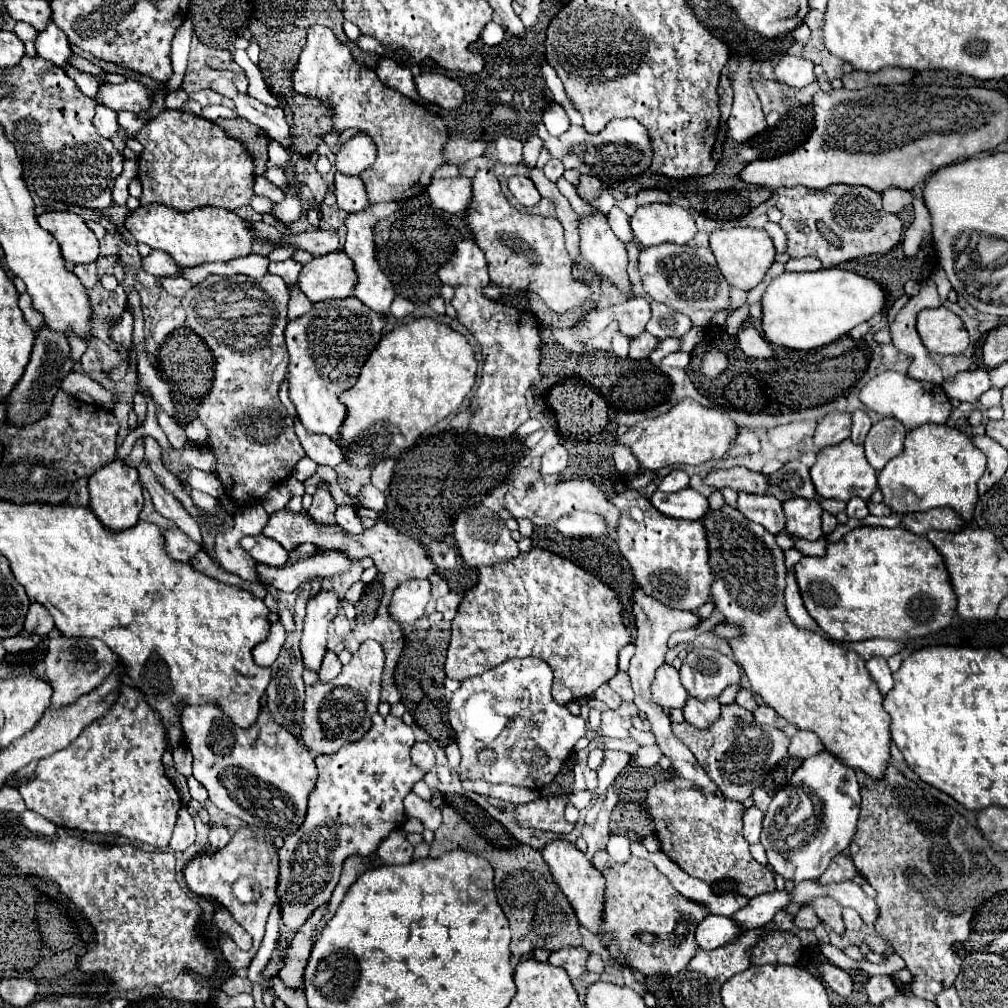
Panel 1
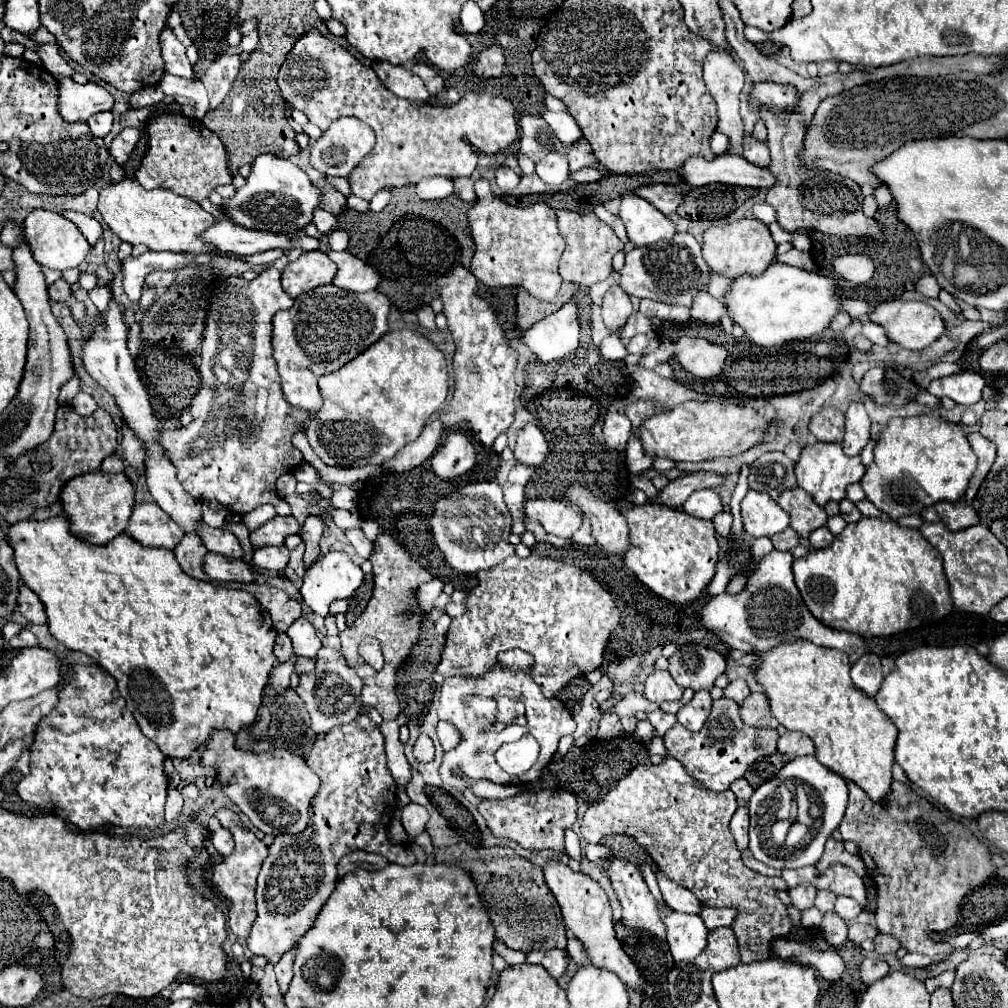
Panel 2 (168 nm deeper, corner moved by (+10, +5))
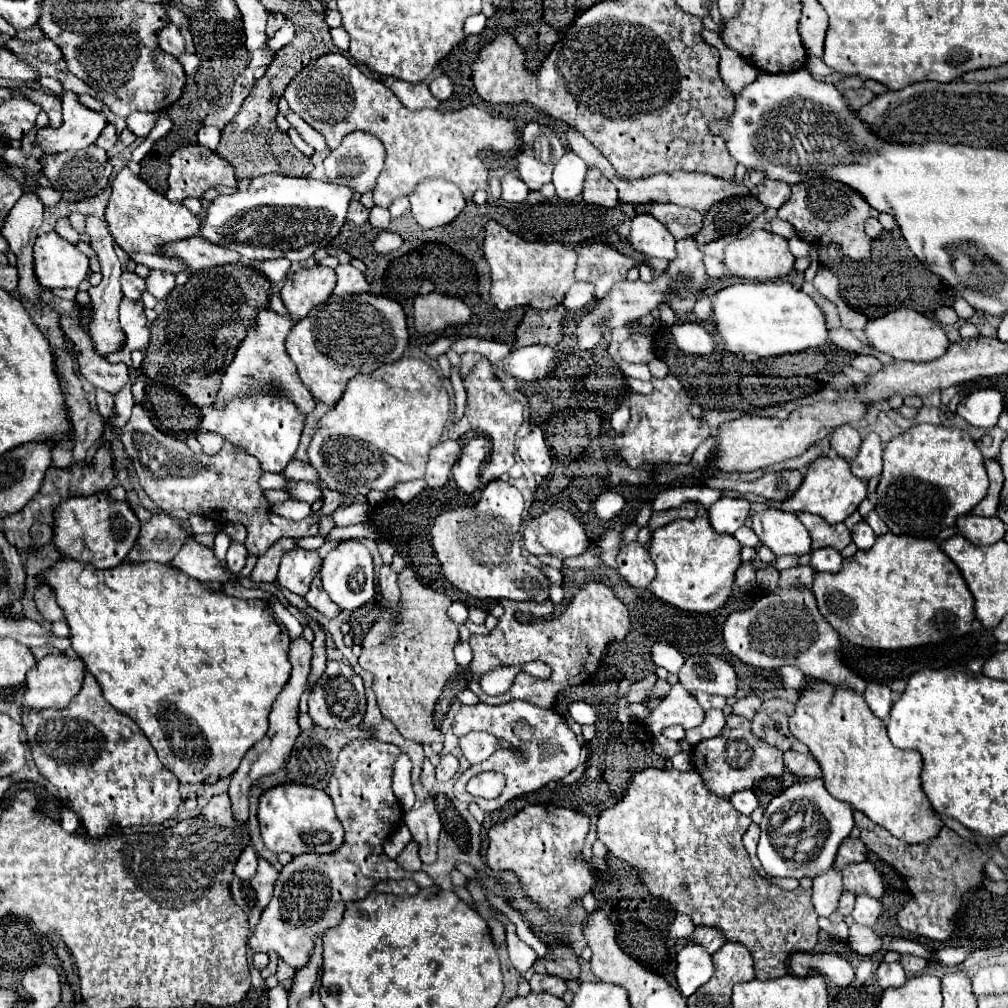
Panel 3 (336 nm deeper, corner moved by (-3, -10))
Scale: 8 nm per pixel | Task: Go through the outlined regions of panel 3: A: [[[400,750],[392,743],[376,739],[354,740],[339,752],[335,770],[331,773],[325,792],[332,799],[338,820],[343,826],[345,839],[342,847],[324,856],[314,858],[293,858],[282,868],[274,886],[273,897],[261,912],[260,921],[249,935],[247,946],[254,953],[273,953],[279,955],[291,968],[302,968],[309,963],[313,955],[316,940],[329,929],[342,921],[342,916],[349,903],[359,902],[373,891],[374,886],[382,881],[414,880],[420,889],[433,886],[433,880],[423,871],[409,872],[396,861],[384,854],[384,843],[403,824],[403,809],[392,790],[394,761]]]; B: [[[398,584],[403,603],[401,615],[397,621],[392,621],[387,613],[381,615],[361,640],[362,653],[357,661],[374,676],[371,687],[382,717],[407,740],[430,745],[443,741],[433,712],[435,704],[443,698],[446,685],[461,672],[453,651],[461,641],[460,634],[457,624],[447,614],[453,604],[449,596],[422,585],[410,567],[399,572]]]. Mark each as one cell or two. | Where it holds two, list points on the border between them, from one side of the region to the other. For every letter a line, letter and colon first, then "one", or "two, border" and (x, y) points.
A: one
B: one

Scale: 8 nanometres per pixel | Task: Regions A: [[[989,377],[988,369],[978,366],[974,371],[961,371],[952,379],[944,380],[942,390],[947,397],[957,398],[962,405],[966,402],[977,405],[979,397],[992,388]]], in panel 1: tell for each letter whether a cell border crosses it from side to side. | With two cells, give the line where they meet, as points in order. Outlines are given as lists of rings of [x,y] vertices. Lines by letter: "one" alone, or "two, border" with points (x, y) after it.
A: one

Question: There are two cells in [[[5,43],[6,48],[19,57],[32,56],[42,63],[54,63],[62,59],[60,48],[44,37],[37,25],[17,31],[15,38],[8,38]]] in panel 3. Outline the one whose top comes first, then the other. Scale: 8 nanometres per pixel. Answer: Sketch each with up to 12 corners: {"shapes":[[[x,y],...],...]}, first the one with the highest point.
{"shapes":[[[34,25],[17,31],[15,37],[24,42],[44,38],[42,29]],[[8,38],[6,48],[19,57],[32,56],[42,63],[62,59],[49,38],[36,42]]]}

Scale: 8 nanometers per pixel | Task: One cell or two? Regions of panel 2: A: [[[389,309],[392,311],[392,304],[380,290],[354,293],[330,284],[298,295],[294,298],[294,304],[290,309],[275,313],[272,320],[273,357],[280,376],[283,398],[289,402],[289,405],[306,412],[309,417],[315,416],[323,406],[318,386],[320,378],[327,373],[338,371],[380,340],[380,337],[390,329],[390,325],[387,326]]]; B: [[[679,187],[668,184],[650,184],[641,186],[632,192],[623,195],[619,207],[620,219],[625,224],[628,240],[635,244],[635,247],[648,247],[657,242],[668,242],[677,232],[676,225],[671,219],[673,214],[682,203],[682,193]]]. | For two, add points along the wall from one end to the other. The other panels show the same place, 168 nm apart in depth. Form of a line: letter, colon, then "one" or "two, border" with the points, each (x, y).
A: one
B: two, border (631, 192), (648, 200), (668, 216)

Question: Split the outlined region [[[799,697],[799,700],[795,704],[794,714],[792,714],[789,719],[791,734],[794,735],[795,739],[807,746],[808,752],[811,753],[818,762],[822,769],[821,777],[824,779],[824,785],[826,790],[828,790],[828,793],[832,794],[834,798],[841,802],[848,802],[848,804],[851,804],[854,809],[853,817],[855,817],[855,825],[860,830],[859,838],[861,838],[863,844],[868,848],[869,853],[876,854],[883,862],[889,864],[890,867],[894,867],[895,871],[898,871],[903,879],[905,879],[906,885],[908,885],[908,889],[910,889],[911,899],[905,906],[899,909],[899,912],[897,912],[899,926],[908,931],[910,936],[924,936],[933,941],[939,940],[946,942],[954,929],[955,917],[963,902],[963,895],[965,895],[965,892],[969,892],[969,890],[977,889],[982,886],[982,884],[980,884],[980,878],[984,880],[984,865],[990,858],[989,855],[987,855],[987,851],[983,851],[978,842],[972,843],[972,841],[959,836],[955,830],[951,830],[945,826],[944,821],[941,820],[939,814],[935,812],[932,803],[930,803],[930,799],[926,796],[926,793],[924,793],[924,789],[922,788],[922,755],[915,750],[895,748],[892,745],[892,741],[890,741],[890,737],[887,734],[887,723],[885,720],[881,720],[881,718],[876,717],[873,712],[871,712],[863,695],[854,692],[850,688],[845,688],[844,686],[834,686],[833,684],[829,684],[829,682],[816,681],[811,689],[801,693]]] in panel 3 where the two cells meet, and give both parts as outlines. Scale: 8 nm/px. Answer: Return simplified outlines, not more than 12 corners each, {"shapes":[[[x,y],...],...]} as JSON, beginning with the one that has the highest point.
{"shapes":[[[816,681],[790,732],[828,793],[903,842],[945,824],[922,755],[863,695]],[[858,810],[869,853],[894,867],[911,899],[910,936],[946,942],[963,895],[990,858],[947,826],[909,844]]]}

